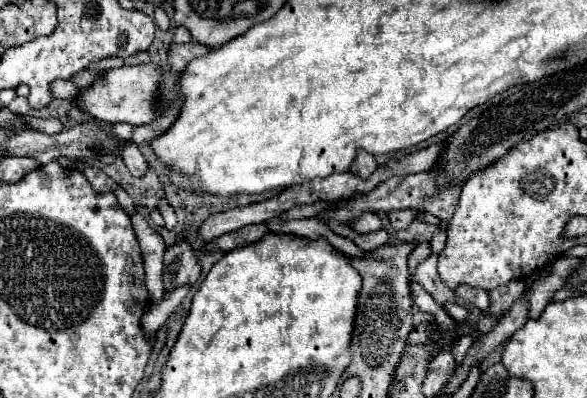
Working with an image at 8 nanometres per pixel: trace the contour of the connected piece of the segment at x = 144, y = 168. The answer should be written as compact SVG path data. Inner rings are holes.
M134 140L124 142L122 158L124 158L124 164L128 166L128 170L130 170L132 176L136 176L136 178L146 176L146 172L148 172L148 162L146 162L146 158L142 156L142 152L140 152L140 148L136 146Z

